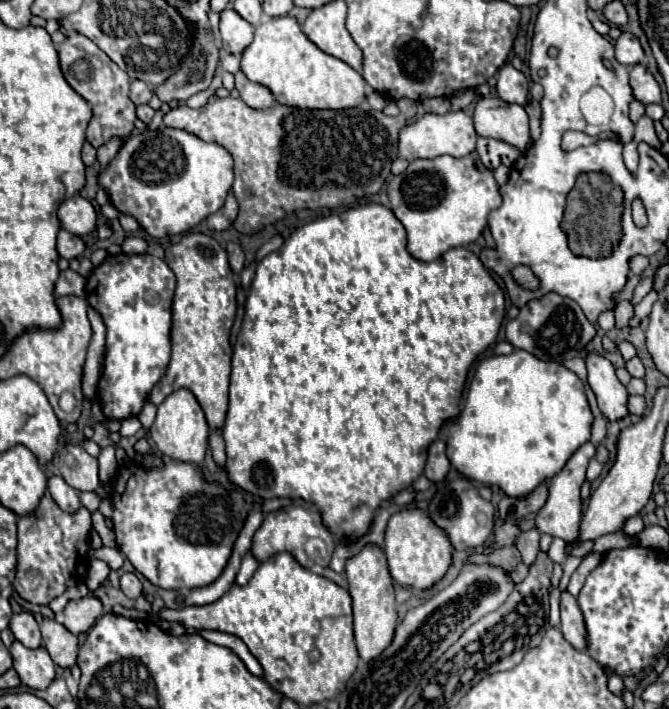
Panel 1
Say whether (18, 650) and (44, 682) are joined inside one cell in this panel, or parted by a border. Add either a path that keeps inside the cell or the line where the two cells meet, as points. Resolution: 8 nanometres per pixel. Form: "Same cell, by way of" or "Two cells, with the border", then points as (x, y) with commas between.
Same cell, by way of (28, 667)

